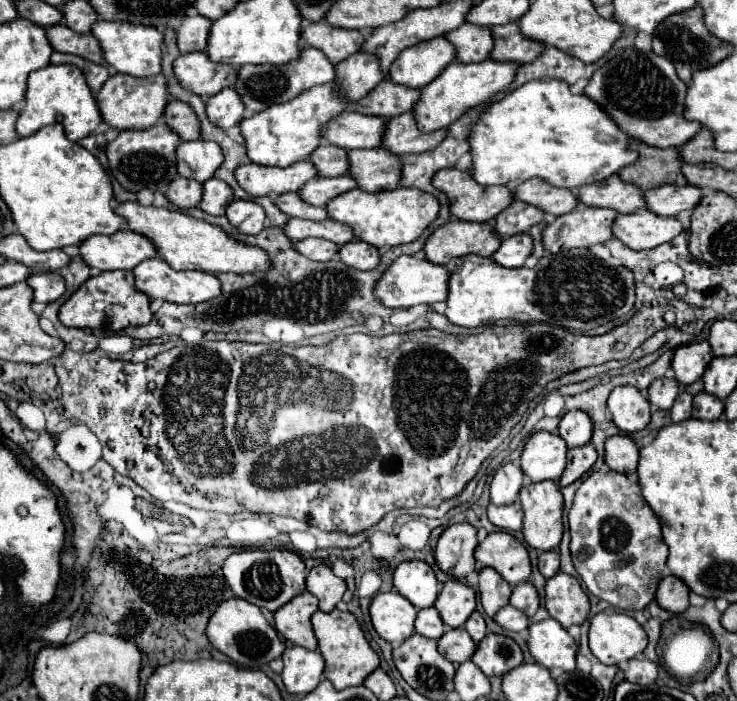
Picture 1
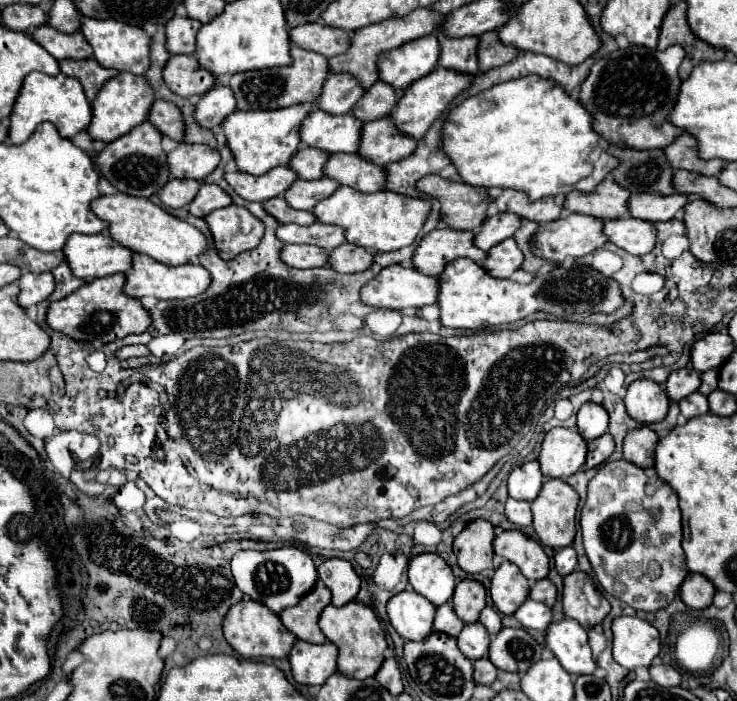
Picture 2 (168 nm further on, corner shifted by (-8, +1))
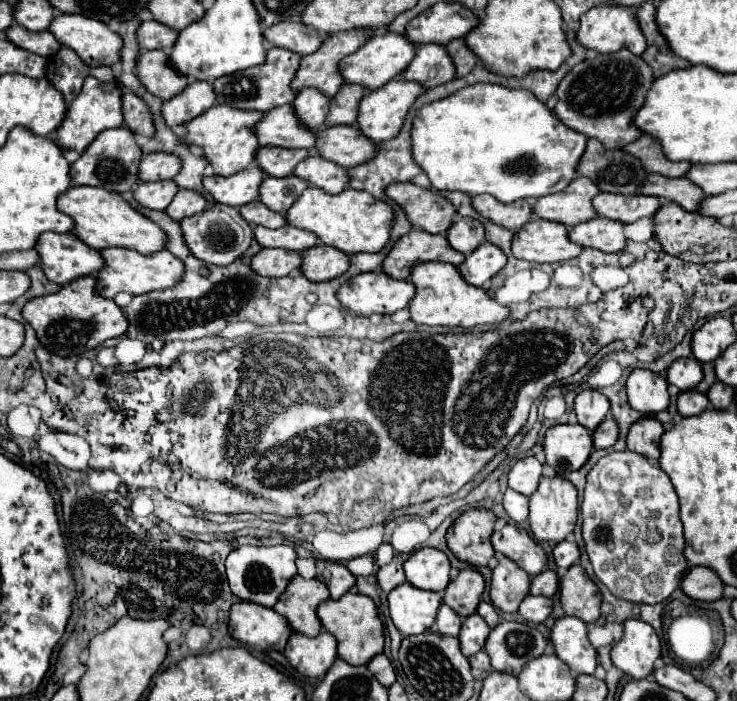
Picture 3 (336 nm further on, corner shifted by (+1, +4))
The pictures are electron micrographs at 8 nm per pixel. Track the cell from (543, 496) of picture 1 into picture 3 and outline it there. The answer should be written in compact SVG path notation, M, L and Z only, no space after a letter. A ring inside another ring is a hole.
M543 477L537 491L529 499L529 527L537 541L563 541L567 539L577 523L577 489L563 477Z

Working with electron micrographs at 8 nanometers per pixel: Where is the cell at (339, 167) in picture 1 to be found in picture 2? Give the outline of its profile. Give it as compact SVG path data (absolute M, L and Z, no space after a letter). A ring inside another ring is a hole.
M308 146L298 148L292 160L288 162L288 168L294 170L302 180L318 180L324 174L320 174L320 166L328 160L328 154L322 150L312 150Z

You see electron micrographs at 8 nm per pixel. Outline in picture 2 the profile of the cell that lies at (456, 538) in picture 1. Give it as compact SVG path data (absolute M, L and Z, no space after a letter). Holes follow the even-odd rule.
M472 520L466 528L454 538L454 552L458 566L468 574L478 574L486 568L492 568L492 540L494 526L488 520Z

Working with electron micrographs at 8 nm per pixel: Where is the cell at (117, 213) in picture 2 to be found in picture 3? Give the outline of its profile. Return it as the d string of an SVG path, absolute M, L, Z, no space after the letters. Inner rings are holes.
M71 187L59 197L57 207L73 217L73 233L93 249L101 251L103 247L127 247L139 251L141 255L153 255L155 251L163 251L167 245L167 235L163 235L163 229L133 209L119 193L115 195L113 191L101 187Z

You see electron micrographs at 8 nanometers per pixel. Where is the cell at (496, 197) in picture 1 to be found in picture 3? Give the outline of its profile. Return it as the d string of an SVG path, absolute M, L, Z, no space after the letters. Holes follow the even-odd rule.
M411 181L389 185L387 195L407 211L407 217L415 227L421 227L427 233L445 233L457 215L449 199Z

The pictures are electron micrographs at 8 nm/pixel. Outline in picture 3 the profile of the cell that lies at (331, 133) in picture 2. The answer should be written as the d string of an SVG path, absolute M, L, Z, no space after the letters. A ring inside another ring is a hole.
M291 105L267 111L265 117L255 125L255 135L263 145L289 147L289 149L295 147L313 149L317 139L313 131L307 131L307 127L299 127L299 121L295 119L295 107Z

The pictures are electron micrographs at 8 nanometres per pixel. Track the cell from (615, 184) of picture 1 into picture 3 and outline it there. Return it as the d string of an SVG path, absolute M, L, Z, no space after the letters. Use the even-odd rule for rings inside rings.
M577 177L565 191L541 197L533 205L533 211L541 219L561 221L567 227L575 227L595 217L595 207L591 207L591 199L599 193L599 187L595 187L591 179Z

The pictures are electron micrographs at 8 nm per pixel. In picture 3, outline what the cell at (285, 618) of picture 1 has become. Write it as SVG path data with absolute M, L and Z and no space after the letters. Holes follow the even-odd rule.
M297 575L291 579L287 591L279 597L273 611L277 611L279 615L285 615L289 627L295 633L315 637L323 631L315 615L315 609L327 597L329 597L329 591L325 583L321 583L319 579L303 579Z

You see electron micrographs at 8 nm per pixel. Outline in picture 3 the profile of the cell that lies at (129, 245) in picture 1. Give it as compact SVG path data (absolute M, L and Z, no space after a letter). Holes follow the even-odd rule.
M47 231L39 235L35 249L39 251L47 279L57 285L67 285L85 275L97 275L103 269L101 253L73 233Z

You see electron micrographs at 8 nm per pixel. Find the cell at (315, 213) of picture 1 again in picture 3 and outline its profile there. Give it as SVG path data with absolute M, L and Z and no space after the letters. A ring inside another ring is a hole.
M251 201L251 203L243 205L239 211L241 211L241 217L251 225L263 225L269 229L279 229L279 227L287 225L285 215L271 211L269 207L263 207L263 203L259 203L259 201Z

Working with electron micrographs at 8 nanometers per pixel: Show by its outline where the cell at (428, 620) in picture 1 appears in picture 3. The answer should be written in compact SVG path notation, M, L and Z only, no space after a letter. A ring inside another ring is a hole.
M445 603L439 607L437 621L435 621L435 629L439 633L443 633L443 635L457 635L459 629L461 629L461 623L463 623L463 619L451 607L447 607Z

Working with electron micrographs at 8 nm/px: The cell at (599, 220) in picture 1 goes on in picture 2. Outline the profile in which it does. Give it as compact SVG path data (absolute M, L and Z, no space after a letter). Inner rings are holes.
M562 214L558 220L548 222L538 228L538 232L532 238L532 254L544 260L550 260L554 264L562 262L566 256L582 258L606 244L602 224L598 218L588 218L584 214Z

